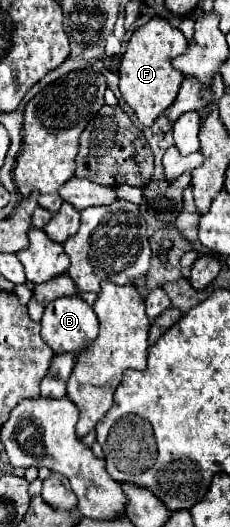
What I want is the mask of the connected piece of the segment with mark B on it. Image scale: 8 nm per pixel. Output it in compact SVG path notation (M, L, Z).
M61 296L45 306L41 318L41 336L53 352L79 354L99 332L93 308L79 296Z

